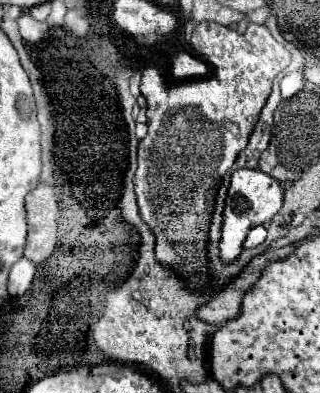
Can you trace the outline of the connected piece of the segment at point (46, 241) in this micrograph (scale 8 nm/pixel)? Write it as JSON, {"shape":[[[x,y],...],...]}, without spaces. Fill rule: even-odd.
{"shape":[[[39,181],[39,185],[25,197],[25,211],[29,225],[25,257],[39,267],[51,257],[59,239],[57,189],[47,181]]]}

